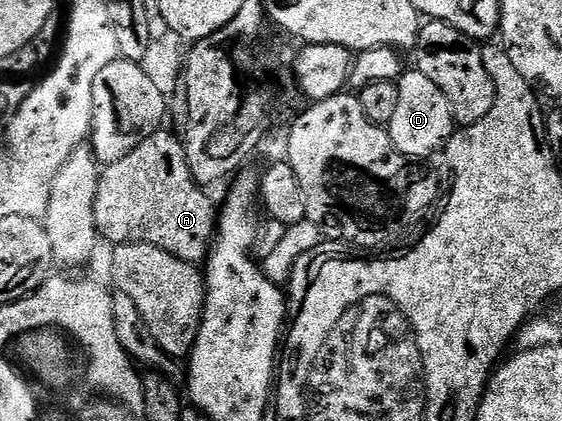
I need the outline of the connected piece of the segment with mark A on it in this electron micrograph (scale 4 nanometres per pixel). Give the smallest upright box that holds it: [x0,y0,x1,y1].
[96,129,219,264]

